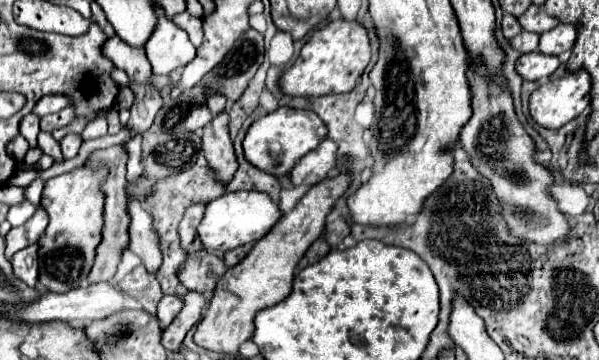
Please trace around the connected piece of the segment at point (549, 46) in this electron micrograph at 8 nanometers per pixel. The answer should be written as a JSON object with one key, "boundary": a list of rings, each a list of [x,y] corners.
{"boundary":[[[559,24],[555,26],[553,30],[541,34],[541,40],[539,40],[539,52],[545,52],[549,56],[559,56],[561,52],[567,52],[573,48],[575,44],[575,26],[569,26],[569,24]]]}

